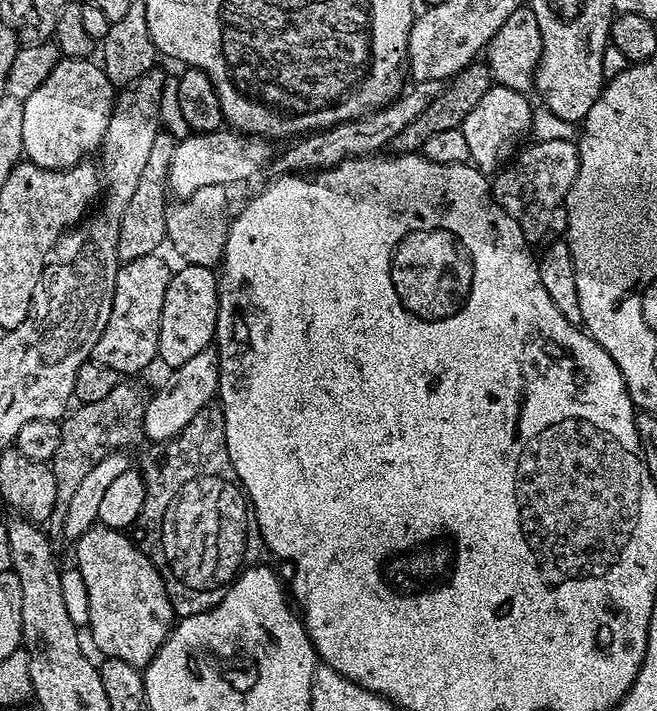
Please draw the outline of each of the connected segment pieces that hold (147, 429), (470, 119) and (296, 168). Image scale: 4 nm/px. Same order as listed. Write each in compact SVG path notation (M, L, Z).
M209 346L203 348L198 354L194 354L194 358L190 358L187 362L182 362L182 366L171 369L167 373L168 381L157 390L151 397L147 397L144 406L144 427L143 435L149 436L149 441L163 442L172 440L182 431L190 422L190 418L194 418L194 414L198 414L198 410L209 407L217 399L220 391L220 354L215 347Z
M496 84L486 94L486 98L482 98L482 102L474 106L470 114L466 114L462 127L466 134L466 143L470 146L471 163L481 172L492 174L501 166L507 165L521 147L520 139L531 133L533 105L528 104L528 99L525 93Z
M421 80L411 86L413 88L409 92L407 89L392 103L374 112L368 112L357 120L347 120L342 124L336 124L333 128L311 133L299 142L293 143L296 144L293 148L286 149L281 156L279 153L279 171L284 174L315 174L324 171L325 168L338 166L347 160L357 160L360 156L371 156L387 149L392 143L394 134L406 130L406 126L410 126L410 122L414 122L426 110L426 106L430 106L430 102L438 98L442 84L438 80Z

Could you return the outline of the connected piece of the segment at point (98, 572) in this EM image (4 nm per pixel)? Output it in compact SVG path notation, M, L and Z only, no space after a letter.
M95 523L75 541L76 564L88 599L88 628L99 655L130 662L130 666L143 670L172 631L174 613L172 599L164 589L164 577L148 555L124 536L127 535L119 528Z

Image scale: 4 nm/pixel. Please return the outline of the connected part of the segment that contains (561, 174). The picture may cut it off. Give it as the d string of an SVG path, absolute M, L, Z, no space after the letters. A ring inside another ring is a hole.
M536 140L529 148L521 147L515 159L495 173L491 181L492 195L496 197L502 210L506 210L506 214L510 214L514 222L518 222L525 238L533 245L540 243L543 245L567 233L568 223L564 203L566 194L570 194L570 186L576 181L579 153L579 147L570 140L562 142Z

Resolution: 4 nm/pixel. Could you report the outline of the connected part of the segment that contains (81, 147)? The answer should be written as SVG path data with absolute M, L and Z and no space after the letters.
M70 59L58 61L50 76L38 90L24 100L22 114L22 144L25 159L39 168L64 171L81 163L90 152L95 153L102 145L109 126L110 114L116 102L116 86L109 80L103 67L93 59Z

